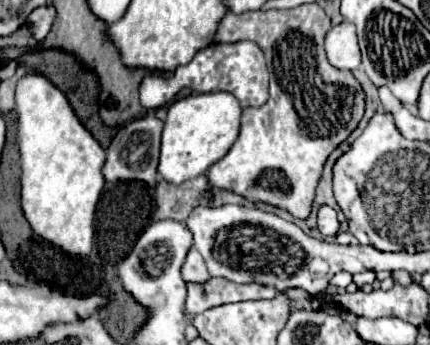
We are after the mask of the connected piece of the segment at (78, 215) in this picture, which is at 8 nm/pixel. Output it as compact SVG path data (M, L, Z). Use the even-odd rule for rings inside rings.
M25 74L17 84L17 144L21 154L21 208L33 232L71 256L89 256L94 245L95 208L105 184L101 168L105 150L79 122L65 94L39 74Z

